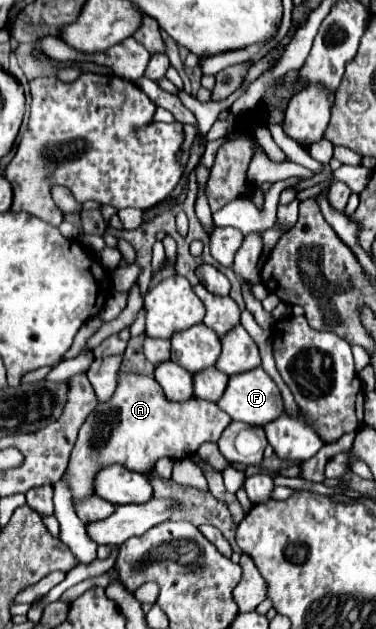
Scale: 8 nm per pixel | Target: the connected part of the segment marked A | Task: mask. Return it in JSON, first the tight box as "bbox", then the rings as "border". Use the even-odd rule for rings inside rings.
{"bbox":[62,375,230,501],"border":[[[122,375],[114,395],[98,403],[80,427],[78,441],[70,453],[68,469],[62,481],[68,481],[74,501],[94,495],[94,481],[100,469],[108,465],[122,465],[130,471],[152,471],[162,457],[184,459],[192,457],[206,441],[218,441],[222,431],[230,425],[230,417],[210,401],[192,397],[184,403],[174,403],[164,397],[160,385],[142,375]]]}

